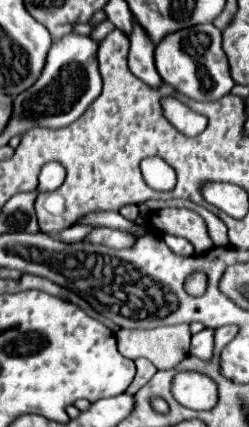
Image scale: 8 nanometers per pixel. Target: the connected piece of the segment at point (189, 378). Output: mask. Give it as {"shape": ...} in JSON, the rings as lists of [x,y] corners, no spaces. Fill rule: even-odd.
{"shape":[[[193,370],[175,372],[171,380],[171,394],[179,404],[191,410],[209,410],[217,402],[215,382],[207,374]]]}

